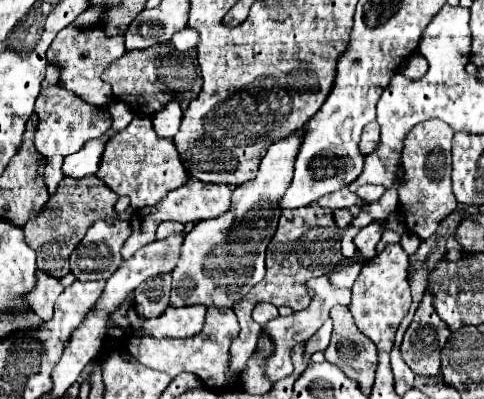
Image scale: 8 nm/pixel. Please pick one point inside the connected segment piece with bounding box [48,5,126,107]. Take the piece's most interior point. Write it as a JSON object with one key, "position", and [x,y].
{"position":[82,51]}

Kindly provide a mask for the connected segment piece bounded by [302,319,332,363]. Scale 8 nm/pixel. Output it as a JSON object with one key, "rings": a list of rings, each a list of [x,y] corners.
{"rings":[[[328,319],[308,341],[306,341],[306,351],[304,351],[304,363],[310,363],[310,357],[312,353],[316,351],[324,351],[328,347],[328,341],[330,341],[330,333],[332,333],[332,321]]]}

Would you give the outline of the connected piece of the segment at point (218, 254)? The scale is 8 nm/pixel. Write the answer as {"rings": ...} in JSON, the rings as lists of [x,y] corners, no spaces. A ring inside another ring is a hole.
{"rings":[[[296,131],[268,147],[256,179],[234,189],[228,213],[200,221],[184,235],[184,247],[180,247],[180,259],[172,271],[170,305],[222,305],[232,309],[234,303],[264,279],[264,253],[280,217],[278,199],[292,179],[292,163],[298,153],[300,133],[302,131]]]}

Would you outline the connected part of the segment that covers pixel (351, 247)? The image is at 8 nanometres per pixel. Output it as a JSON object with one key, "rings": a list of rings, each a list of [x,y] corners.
{"rings":[[[350,227],[346,230],[344,233],[340,243],[341,243],[341,254],[343,257],[349,258],[351,257],[355,252],[355,245],[353,243],[353,238],[356,236],[356,234],[360,231],[357,227]]]}

